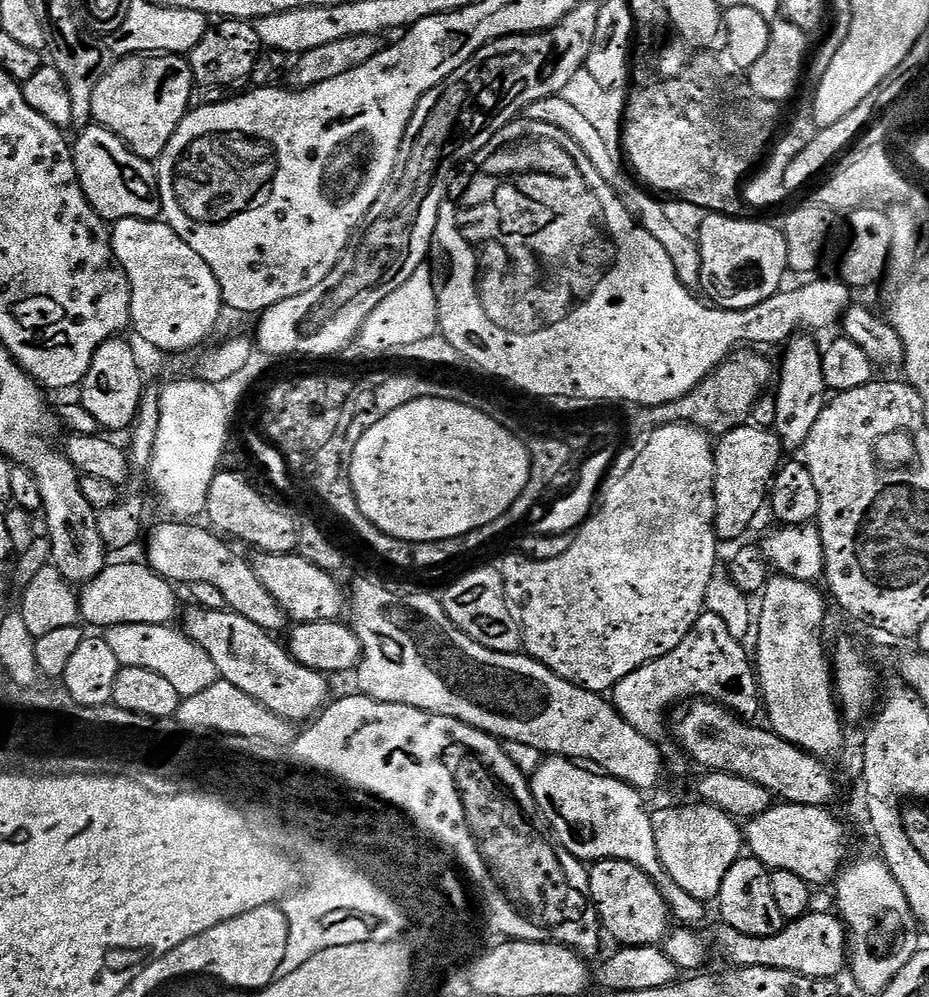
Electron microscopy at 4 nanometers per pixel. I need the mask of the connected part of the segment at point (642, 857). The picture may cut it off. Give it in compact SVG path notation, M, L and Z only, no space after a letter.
M548 756L541 759L535 772L530 776L532 797L536 809L540 812L543 823L550 829L551 835L558 841L559 847L565 848L574 858L582 862L598 860L621 860L638 866L658 886L662 898L668 904L668 911L676 916L681 925L700 926L704 920L704 904L691 896L675 877L668 875L662 866L658 854L658 842L654 842L654 826L652 812L644 805L644 800L637 789L631 788L624 780L619 780L607 774L601 774L583 763L567 760L564 756Z

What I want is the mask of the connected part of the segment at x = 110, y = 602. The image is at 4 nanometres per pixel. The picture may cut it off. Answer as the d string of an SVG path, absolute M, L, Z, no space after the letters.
M109 563L94 579L79 589L80 612L85 620L83 623L93 624L96 630L107 630L119 624L171 625L176 616L175 591L177 589L174 584L164 580L147 563Z

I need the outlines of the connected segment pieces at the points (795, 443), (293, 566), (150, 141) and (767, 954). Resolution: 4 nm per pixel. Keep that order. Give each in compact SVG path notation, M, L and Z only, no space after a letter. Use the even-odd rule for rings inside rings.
M797 334L787 341L786 347L783 349L783 351L785 350L784 361L781 362L780 368L778 364L778 380L780 376L780 385L776 388L776 425L774 425L774 431L785 449L803 449L806 438L810 438L810 430L814 430L814 422L818 422L818 414L822 414L826 397L829 395L826 378L822 374L824 358L821 345L816 345L808 336L811 335Z
M257 551L251 557L252 568L258 574L262 586L274 594L278 606L296 624L309 624L323 620L340 620L346 612L346 592L340 589L335 575L319 569L313 561L297 555L296 552L274 554ZM256 555L256 556L255 556Z
M141 54L117 59L94 89L92 119L108 128L130 151L149 162L159 161L174 130L190 111L192 67L184 56Z
M809 911L808 915L800 920L785 923L778 934L766 938L742 934L727 926L721 927L712 948L725 960L725 965L733 968L762 966L770 970L790 970L794 974L802 974L815 980L835 981L835 976L843 968L845 971L848 958L846 925L831 911L816 911Z

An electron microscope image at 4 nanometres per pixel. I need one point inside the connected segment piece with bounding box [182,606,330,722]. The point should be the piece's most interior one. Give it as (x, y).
(247, 656)

